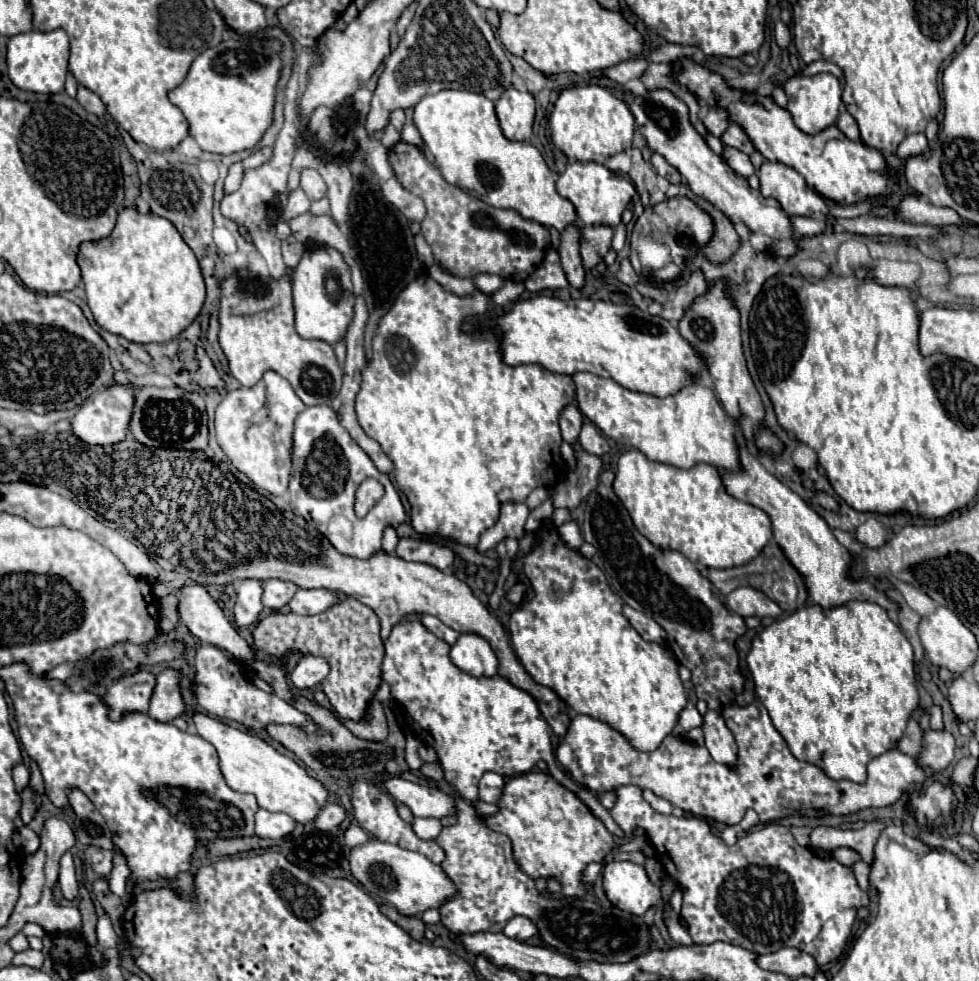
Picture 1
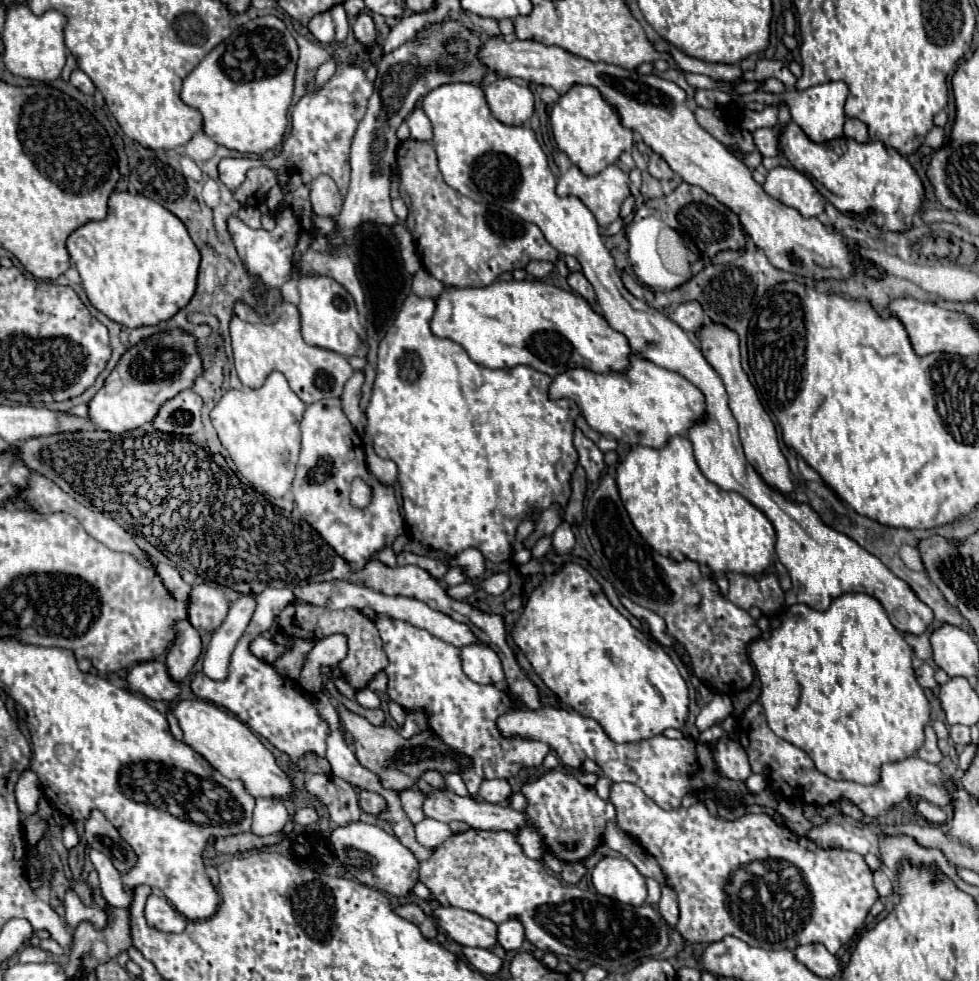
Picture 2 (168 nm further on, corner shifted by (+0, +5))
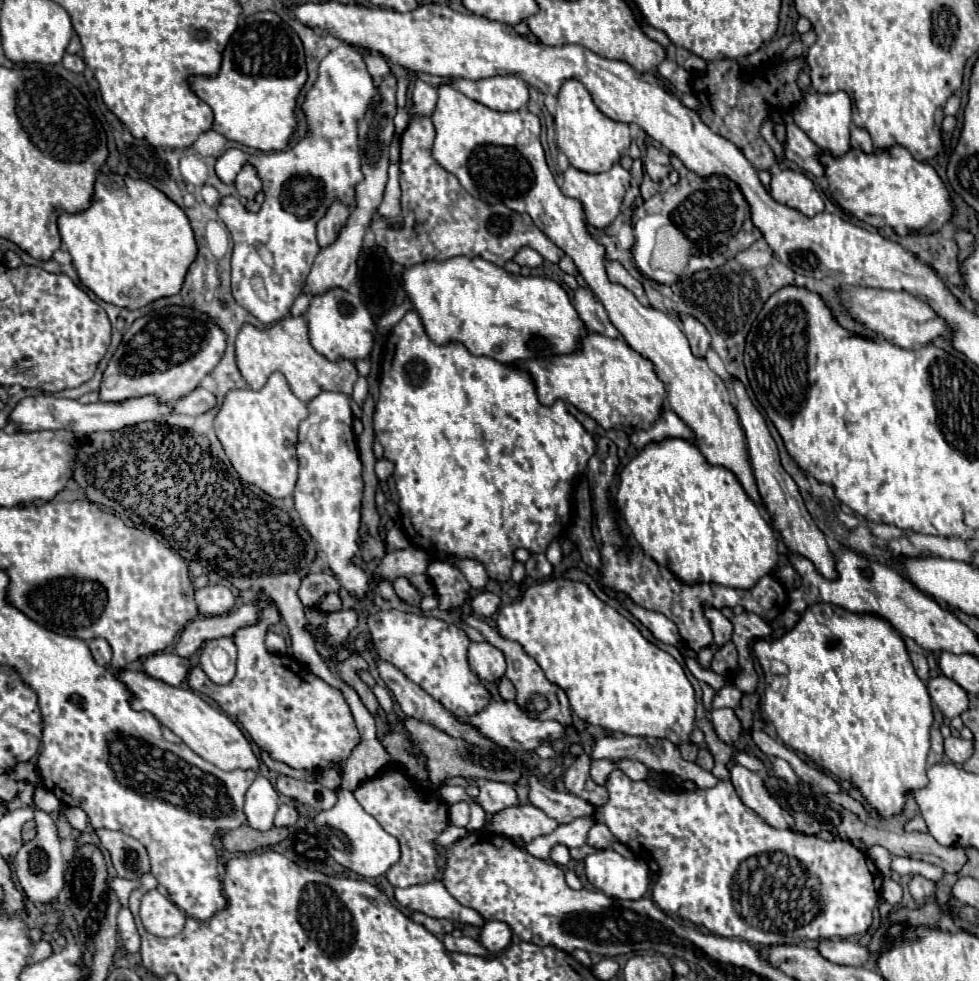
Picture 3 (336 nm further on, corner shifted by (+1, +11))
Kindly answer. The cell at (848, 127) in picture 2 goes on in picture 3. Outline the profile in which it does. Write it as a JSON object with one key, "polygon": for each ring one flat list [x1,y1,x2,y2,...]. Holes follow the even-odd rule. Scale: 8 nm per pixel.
{"polygon":[[851,127,851,147,853,149,859,149,863,153,873,153,873,143,871,143,871,137,865,129,861,127]]}

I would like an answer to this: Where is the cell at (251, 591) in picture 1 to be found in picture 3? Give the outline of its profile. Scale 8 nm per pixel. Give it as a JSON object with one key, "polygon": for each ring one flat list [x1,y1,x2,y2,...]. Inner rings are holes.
{"polygon":[[231,637,207,641,201,651,201,669,215,685,227,685,235,677,235,645]]}

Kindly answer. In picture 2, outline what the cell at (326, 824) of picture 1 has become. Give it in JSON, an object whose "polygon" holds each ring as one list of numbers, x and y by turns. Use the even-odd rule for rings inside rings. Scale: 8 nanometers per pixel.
{"polygon":[[304,807,294,815,294,823,298,823,298,825,310,825,310,823,316,823,318,819,320,817,314,807]]}

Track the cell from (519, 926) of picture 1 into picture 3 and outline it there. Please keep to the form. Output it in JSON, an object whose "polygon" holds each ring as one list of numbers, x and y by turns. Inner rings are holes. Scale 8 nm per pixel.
{"polygon":[[489,921,481,927,481,933,479,933,479,943,491,953,501,953,509,943,511,943,511,929,509,925,501,923,501,921]]}

